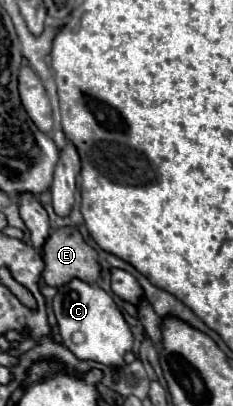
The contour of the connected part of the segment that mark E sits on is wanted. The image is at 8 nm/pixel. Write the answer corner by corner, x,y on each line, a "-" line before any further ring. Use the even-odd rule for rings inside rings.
59,228
51,232
43,246
43,280
49,286
63,286
71,282
71,278
93,284
101,276
99,262
95,270
95,256
95,250
83,240
83,236
79,238
77,228

